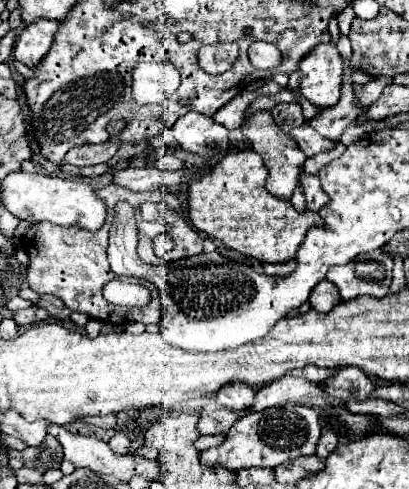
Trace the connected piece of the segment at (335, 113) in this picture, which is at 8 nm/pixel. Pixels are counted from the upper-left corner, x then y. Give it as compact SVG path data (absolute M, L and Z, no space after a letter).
M343 60L343 78L341 100L327 110L319 110L319 116L309 120L309 126L313 126L321 136L329 138L331 142L339 142L341 134L347 126L353 126L361 114L365 114L367 108L359 106L359 100L355 98L353 80L351 80L351 66L347 60Z

